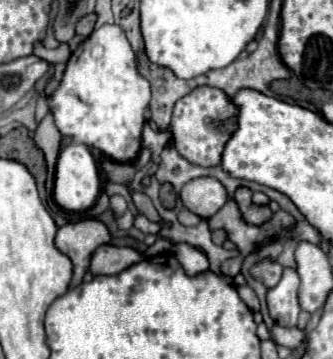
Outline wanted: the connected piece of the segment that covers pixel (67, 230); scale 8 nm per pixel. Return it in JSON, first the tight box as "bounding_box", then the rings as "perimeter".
{"bounding_box":[55,219,111,287],"perimeter":[[[85,219],[77,223],[67,223],[59,227],[55,245],[61,253],[65,253],[73,261],[73,283],[71,287],[77,287],[87,273],[89,257],[95,247],[111,241],[109,229],[97,221],[97,219]]]}

